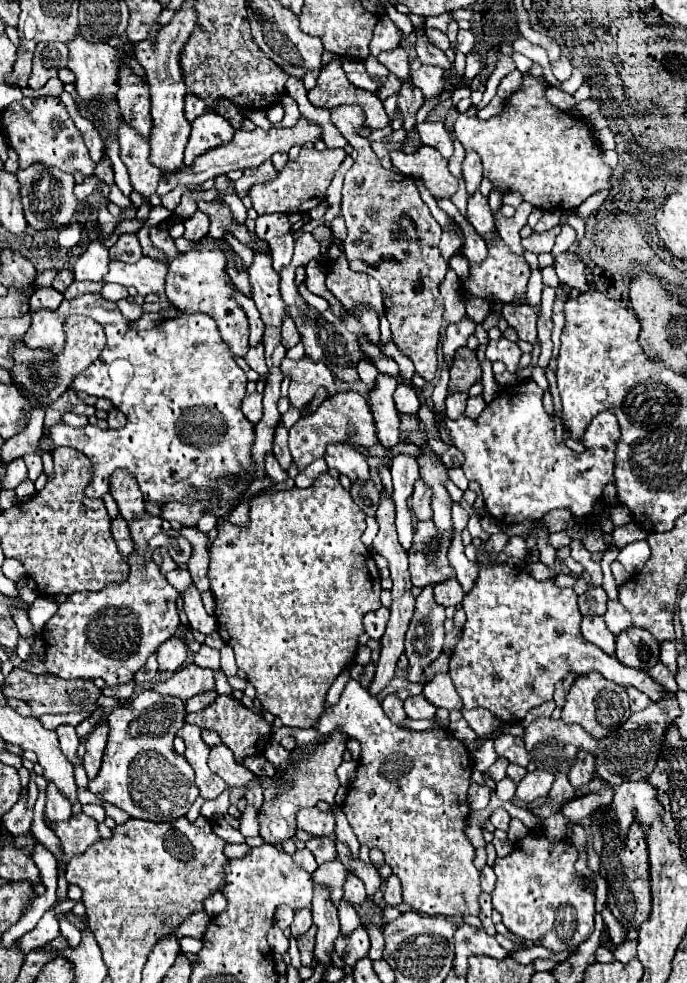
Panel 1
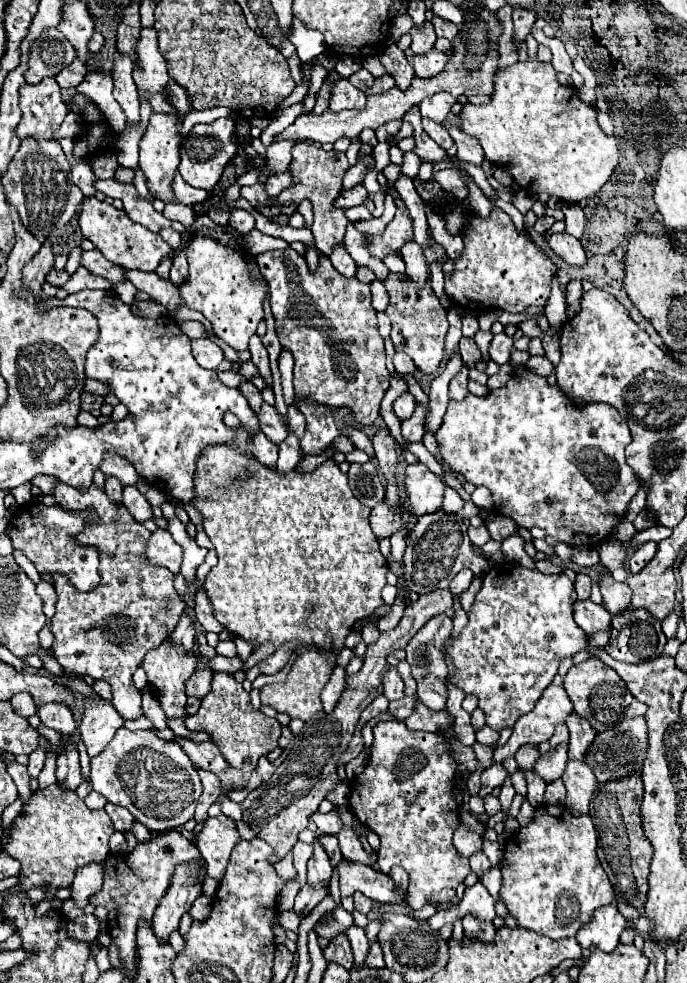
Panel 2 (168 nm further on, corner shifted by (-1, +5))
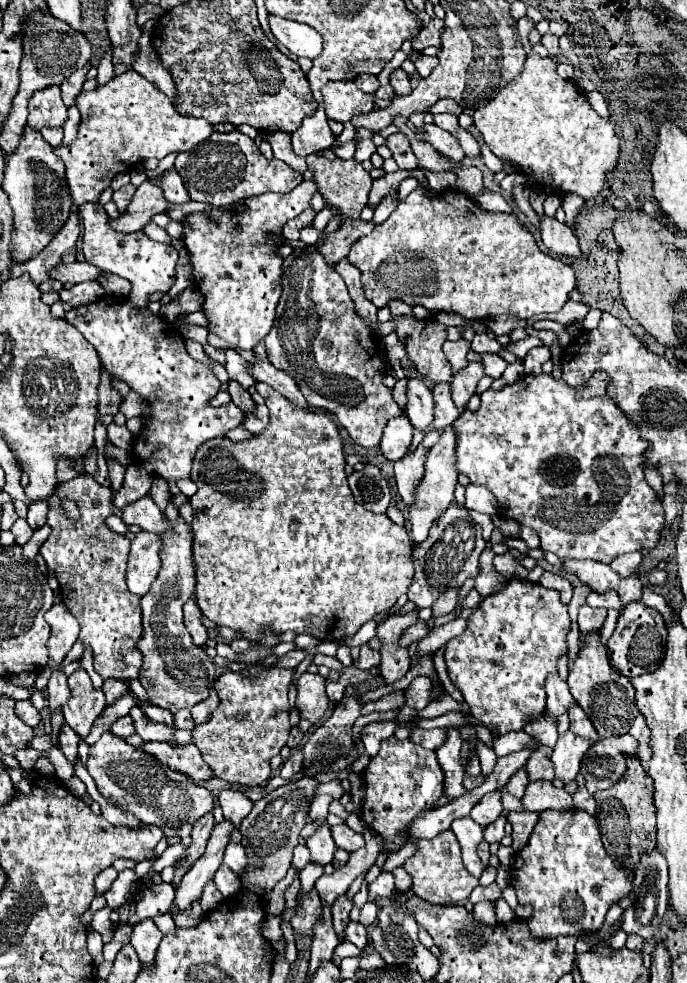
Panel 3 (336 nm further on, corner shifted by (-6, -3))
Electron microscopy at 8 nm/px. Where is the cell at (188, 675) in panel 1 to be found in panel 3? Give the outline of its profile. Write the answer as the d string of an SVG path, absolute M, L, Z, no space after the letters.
M212 688L210 698L208 698L208 700L202 700L200 704L196 704L196 706L192 708L192 718L194 718L194 722L198 724L198 722L208 720L216 706L218 706L218 696L216 696L216 692L214 692L214 688Z

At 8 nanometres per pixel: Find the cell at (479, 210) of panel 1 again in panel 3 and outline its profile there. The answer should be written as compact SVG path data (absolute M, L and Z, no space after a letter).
M396 68L396 70L390 74L390 86L394 88L396 94L410 94L410 92L412 92L410 76L408 76L402 68Z

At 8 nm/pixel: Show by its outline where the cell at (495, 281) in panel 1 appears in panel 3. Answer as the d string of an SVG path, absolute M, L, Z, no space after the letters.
M418 186L406 200L400 200L386 222L378 224L368 236L358 238L350 248L348 260L362 272L364 294L378 308L386 306L390 298L398 298L410 306L422 304L428 310L456 312L466 320L494 318L500 314L528 320L542 312L558 312L576 288L572 268L544 254L514 214L486 212L456 190L426 194L424 186Z

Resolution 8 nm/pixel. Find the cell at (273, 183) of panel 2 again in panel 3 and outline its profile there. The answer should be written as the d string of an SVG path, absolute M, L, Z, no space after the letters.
M304 180L284 196L266 192L244 200L244 212L210 210L186 218L184 244L194 266L194 282L204 294L202 312L208 318L208 330L230 346L252 350L270 332L282 290L282 258L278 258L274 250L280 244L282 226L310 206L314 192L316 184Z

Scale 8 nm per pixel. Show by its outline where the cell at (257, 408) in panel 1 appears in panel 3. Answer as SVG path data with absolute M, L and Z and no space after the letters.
M230 380L230 384L228 384L228 392L230 392L230 396L232 396L232 402L234 402L238 408L242 408L246 414L250 414L250 412L256 410L256 402L252 400L250 392L244 390L238 382Z

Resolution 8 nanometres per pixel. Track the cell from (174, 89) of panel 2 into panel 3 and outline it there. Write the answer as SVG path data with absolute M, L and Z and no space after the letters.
M144 32L140 36L140 52L132 64L132 68L144 76L148 82L152 82L160 92L164 92L168 98L176 98L176 84L170 76L170 72L160 64L160 58L156 56L156 50L152 48L152 42L150 42L150 34Z

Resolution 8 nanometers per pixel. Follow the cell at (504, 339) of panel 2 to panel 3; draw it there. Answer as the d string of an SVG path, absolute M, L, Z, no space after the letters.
M482 354L482 364L484 364L484 374L492 378L500 378L508 366L508 362L498 354Z

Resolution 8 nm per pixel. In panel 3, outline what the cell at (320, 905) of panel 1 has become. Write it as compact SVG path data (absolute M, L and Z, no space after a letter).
M324 824L322 828L318 828L318 832L314 836L310 836L306 840L306 846L310 848L312 852L312 862L314 864L320 864L320 866L326 866L334 860L334 852L336 852L336 844L332 840L332 834L330 834L330 826Z

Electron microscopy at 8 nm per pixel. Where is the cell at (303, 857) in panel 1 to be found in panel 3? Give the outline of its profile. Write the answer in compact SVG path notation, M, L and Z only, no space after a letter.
M298 844L298 846L294 848L292 866L294 866L296 870L302 870L308 862L310 862L310 852L308 852L308 846L306 846L306 844Z

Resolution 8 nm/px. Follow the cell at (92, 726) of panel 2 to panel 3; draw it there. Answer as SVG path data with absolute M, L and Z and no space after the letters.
M130 716L118 718L116 722L112 722L110 732L112 732L112 734L118 734L118 736L122 736L122 738L132 736L132 734L134 734L134 722L132 722L132 718L130 718Z

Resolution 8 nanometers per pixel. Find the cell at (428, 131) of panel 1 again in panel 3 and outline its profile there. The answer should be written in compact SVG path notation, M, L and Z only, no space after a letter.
M426 124L426 126L424 126L424 138L426 138L426 142L430 142L438 152L442 152L444 156L450 156L450 158L454 158L454 160L462 160L462 158L464 158L464 152L462 152L458 140L456 140L452 134L448 134L446 130L438 128L436 124Z

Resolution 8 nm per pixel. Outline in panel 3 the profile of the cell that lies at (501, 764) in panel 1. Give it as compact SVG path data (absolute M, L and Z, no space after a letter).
M496 790L496 792L488 792L480 804L476 804L470 812L470 818L474 822L478 822L480 826L488 826L490 822L494 822L500 814L502 814L502 790Z

